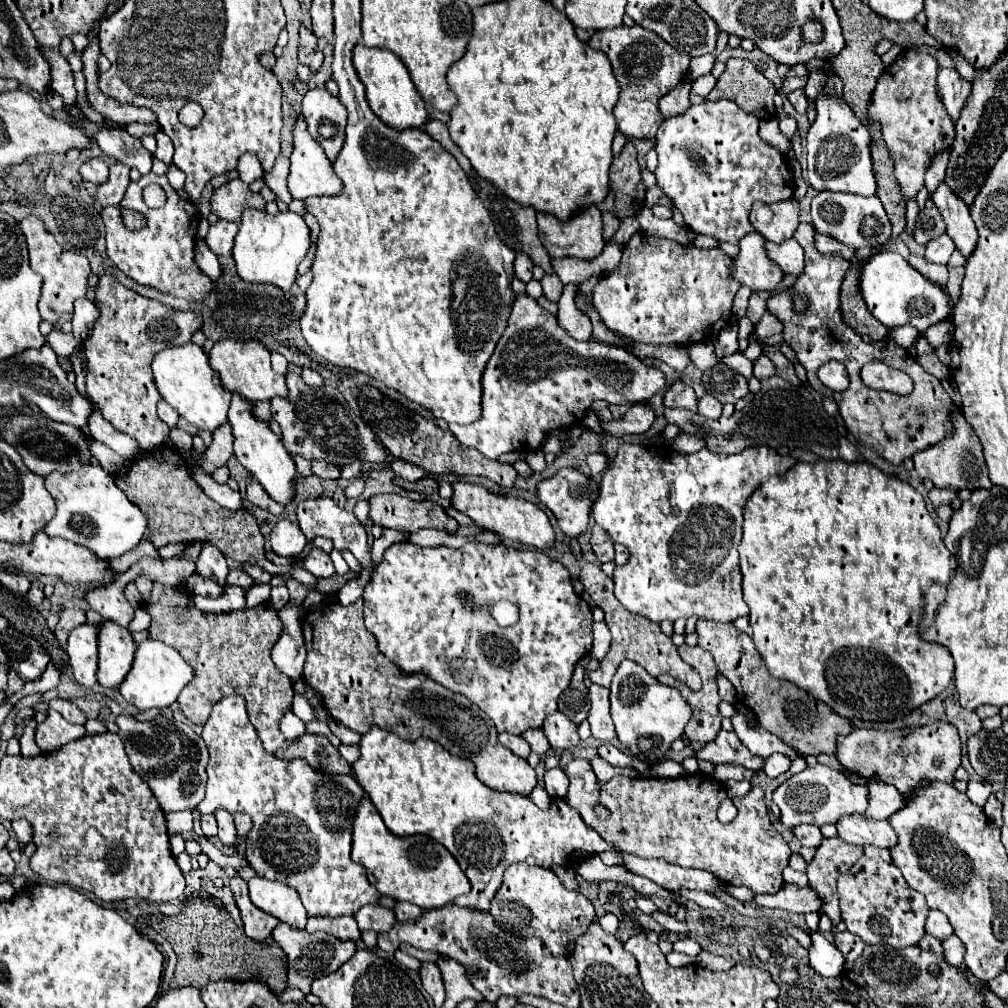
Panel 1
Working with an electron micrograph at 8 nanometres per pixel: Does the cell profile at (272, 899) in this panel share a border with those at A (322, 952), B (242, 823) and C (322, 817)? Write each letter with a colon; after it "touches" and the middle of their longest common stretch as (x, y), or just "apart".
A: touches (291, 926)
B: apart
C: touches (288, 886)

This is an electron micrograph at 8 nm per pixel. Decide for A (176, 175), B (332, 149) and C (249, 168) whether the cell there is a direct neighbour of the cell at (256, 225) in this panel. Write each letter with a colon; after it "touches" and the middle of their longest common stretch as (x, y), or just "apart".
A: apart
B: apart
C: apart

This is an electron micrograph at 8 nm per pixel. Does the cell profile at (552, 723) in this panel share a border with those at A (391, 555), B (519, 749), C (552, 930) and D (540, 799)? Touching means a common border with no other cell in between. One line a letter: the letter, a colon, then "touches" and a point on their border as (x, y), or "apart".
A: touches (546, 717)
B: apart
C: apart
D: apart

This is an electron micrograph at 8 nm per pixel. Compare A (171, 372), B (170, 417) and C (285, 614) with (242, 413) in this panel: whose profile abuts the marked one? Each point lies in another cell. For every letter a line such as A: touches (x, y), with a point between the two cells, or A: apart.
A: touches (228, 408)
B: apart
C: apart

